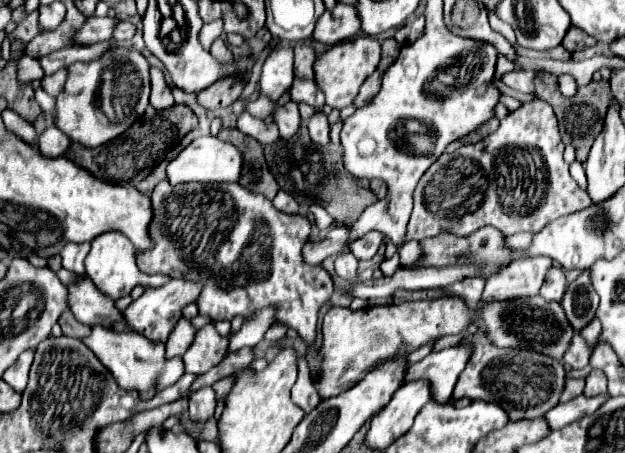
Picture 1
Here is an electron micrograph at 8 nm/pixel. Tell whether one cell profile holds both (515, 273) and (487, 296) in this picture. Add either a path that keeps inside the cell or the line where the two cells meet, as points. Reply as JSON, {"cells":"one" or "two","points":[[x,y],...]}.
{"cells":"one","points":[[511,271]]}

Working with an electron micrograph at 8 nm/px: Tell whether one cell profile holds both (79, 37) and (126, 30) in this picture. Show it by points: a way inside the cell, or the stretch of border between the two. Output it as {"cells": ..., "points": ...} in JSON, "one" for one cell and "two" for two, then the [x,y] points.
{"cells":"two","points":[[112,39],[114,28],[116,27],[116,24],[119,24],[119,21]]}

